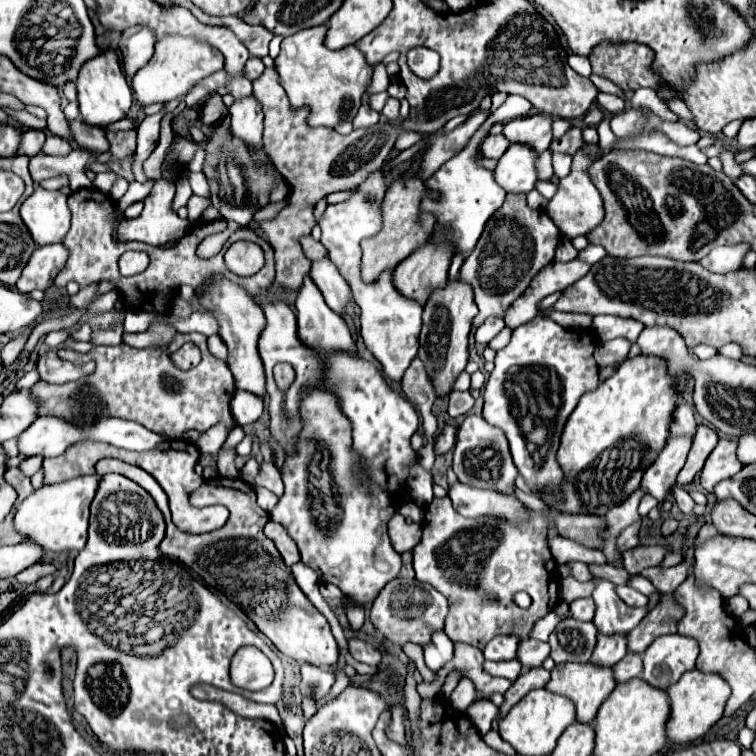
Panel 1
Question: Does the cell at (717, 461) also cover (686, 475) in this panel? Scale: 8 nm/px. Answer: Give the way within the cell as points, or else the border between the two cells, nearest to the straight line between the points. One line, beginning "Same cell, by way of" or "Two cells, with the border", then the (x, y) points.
Two cells, with the border (696, 481), (698, 474), (703, 470), (707, 457), (716, 447), (718, 438)

